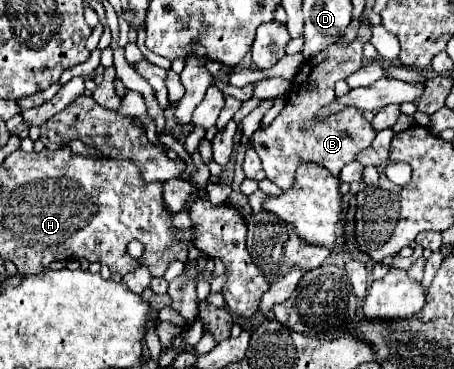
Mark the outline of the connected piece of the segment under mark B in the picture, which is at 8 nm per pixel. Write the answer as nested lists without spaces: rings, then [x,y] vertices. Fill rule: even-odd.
[[[360,24],[358,36],[350,44],[332,44],[324,48],[320,54],[308,58],[300,72],[292,80],[292,88],[286,94],[286,106],[282,112],[274,118],[274,122],[264,128],[262,132],[256,130],[252,136],[254,150],[258,152],[262,166],[266,170],[266,178],[280,186],[280,190],[290,190],[294,186],[296,168],[304,162],[320,164],[332,172],[334,178],[340,178],[340,170],[356,160],[356,154],[366,150],[374,138],[376,130],[370,122],[366,122],[360,114],[360,110],[348,106],[336,114],[330,114],[326,118],[318,118],[318,112],[326,106],[330,106],[336,100],[334,84],[340,78],[348,78],[350,74],[358,72],[362,68],[362,48],[372,38],[372,26]]]

